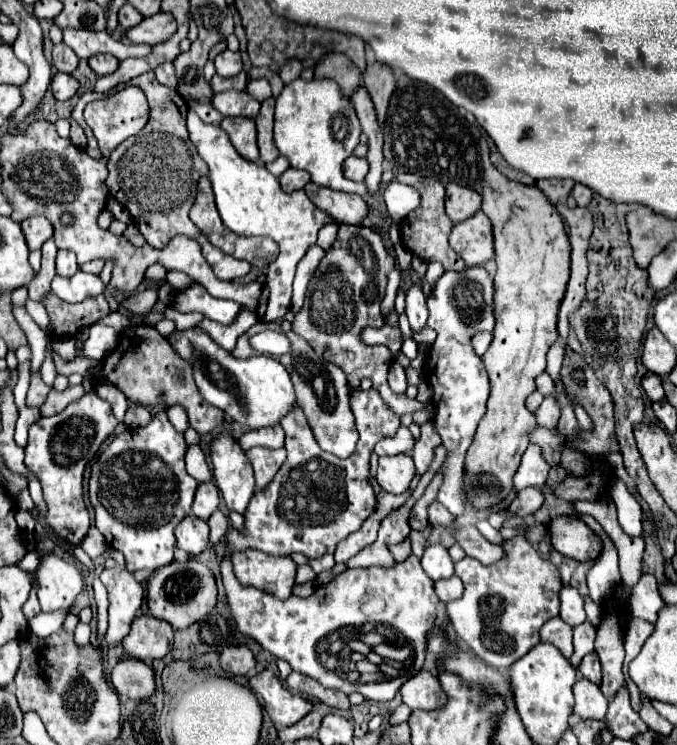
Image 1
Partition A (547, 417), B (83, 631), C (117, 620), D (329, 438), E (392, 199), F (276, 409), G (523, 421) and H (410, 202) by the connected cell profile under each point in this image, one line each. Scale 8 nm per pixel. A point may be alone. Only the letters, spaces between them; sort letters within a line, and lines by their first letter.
A
B
C
D
E H
F
G

